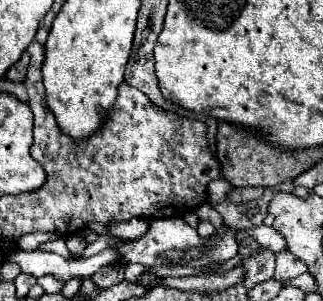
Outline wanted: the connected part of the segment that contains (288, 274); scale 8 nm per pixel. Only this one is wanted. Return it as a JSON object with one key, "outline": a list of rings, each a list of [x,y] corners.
{"outline":[[[290,251],[276,253],[276,271],[274,271],[276,281],[294,279],[302,273],[306,273],[306,265],[298,257],[294,257]]]}

